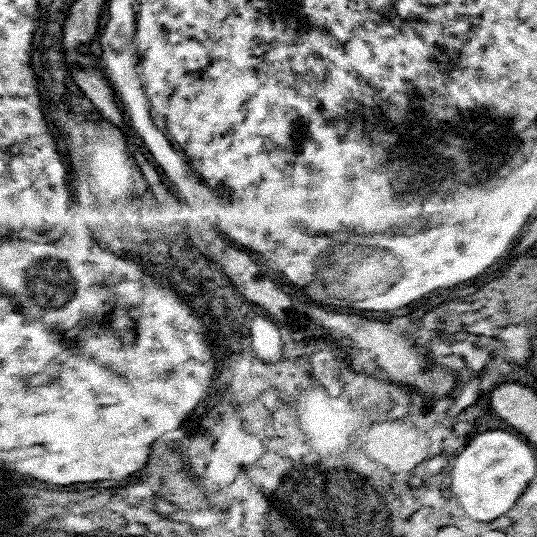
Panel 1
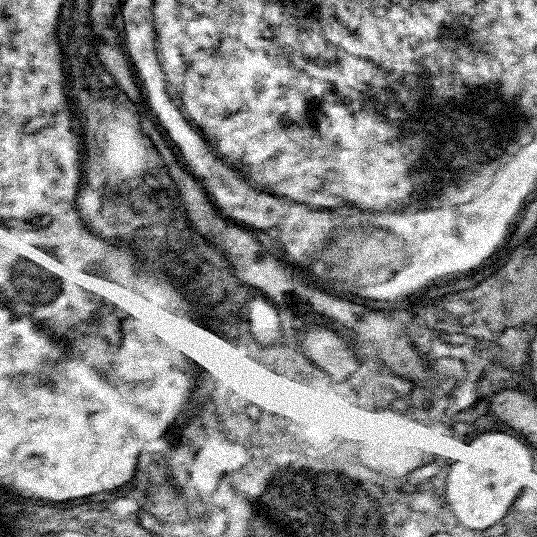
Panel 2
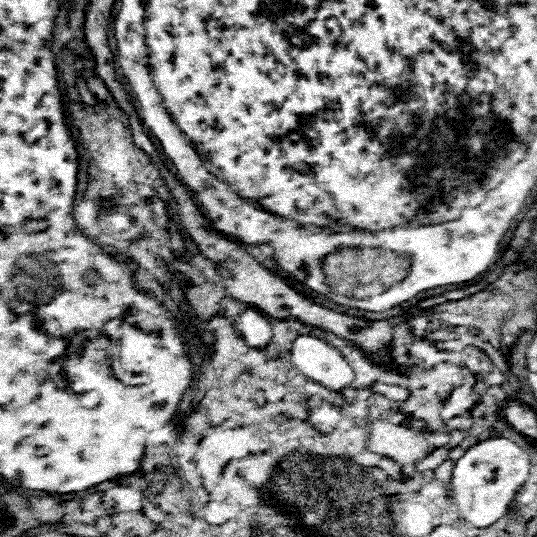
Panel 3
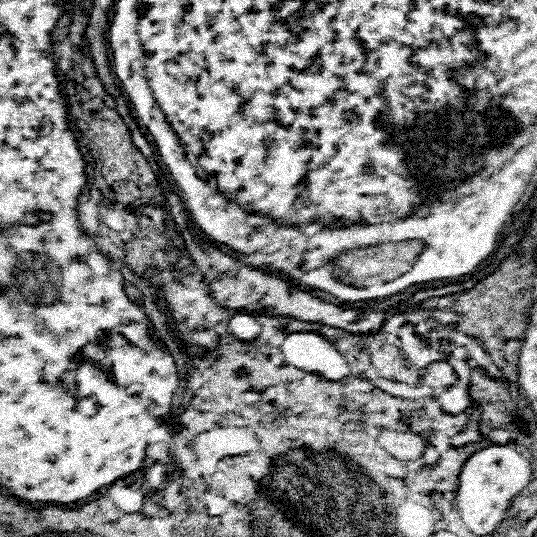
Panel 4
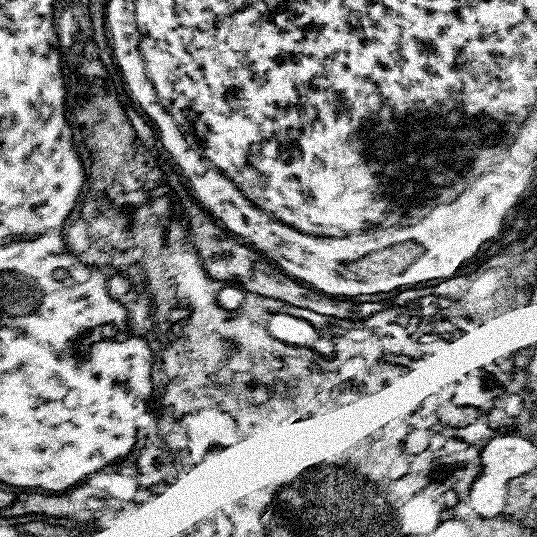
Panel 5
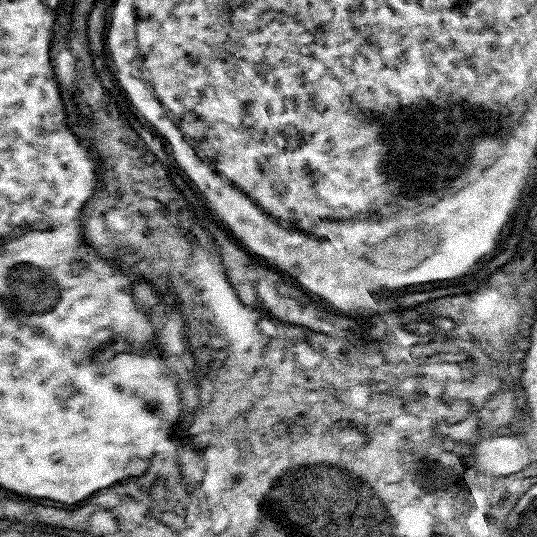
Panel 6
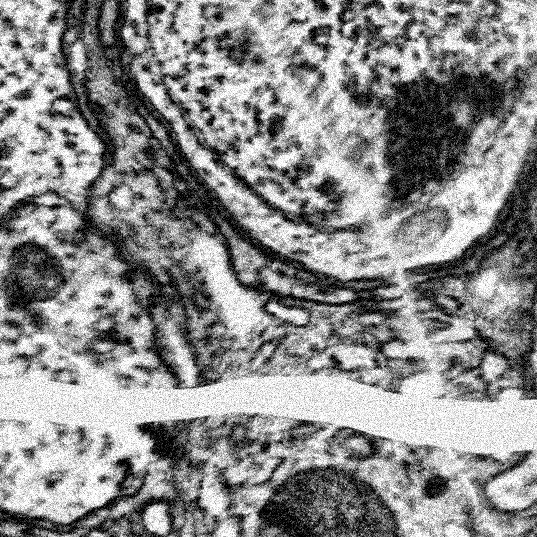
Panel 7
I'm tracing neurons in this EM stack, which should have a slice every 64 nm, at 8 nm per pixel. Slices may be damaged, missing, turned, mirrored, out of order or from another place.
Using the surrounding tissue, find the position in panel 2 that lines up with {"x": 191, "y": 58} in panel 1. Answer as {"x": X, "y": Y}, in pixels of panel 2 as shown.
{"x": 203, "y": 34}

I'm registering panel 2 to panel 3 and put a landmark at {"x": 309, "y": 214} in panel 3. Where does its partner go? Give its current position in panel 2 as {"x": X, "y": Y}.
{"x": 317, "y": 197}

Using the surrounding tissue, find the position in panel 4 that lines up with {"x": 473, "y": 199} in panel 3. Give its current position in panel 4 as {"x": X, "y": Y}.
{"x": 474, "y": 189}

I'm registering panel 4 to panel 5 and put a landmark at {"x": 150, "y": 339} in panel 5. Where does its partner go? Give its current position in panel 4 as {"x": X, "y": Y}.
{"x": 170, "y": 357}

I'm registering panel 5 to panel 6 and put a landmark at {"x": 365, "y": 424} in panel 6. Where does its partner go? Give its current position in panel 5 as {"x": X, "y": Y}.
{"x": 365, "y": 383}

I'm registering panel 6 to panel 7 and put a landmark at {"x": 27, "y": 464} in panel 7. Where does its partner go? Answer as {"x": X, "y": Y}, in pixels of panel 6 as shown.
{"x": 30, "y": 442}

